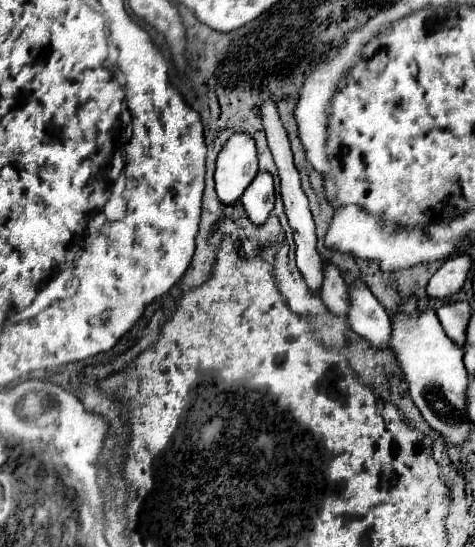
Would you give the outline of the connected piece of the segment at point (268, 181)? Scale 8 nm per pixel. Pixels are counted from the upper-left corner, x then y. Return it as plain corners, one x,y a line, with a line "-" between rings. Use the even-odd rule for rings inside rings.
260,172
254,184
242,194
242,204
254,224
262,224
274,210
274,180
268,172

